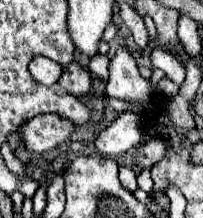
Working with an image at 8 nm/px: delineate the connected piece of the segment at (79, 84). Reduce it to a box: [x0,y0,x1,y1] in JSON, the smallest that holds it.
[58,63,92,97]

